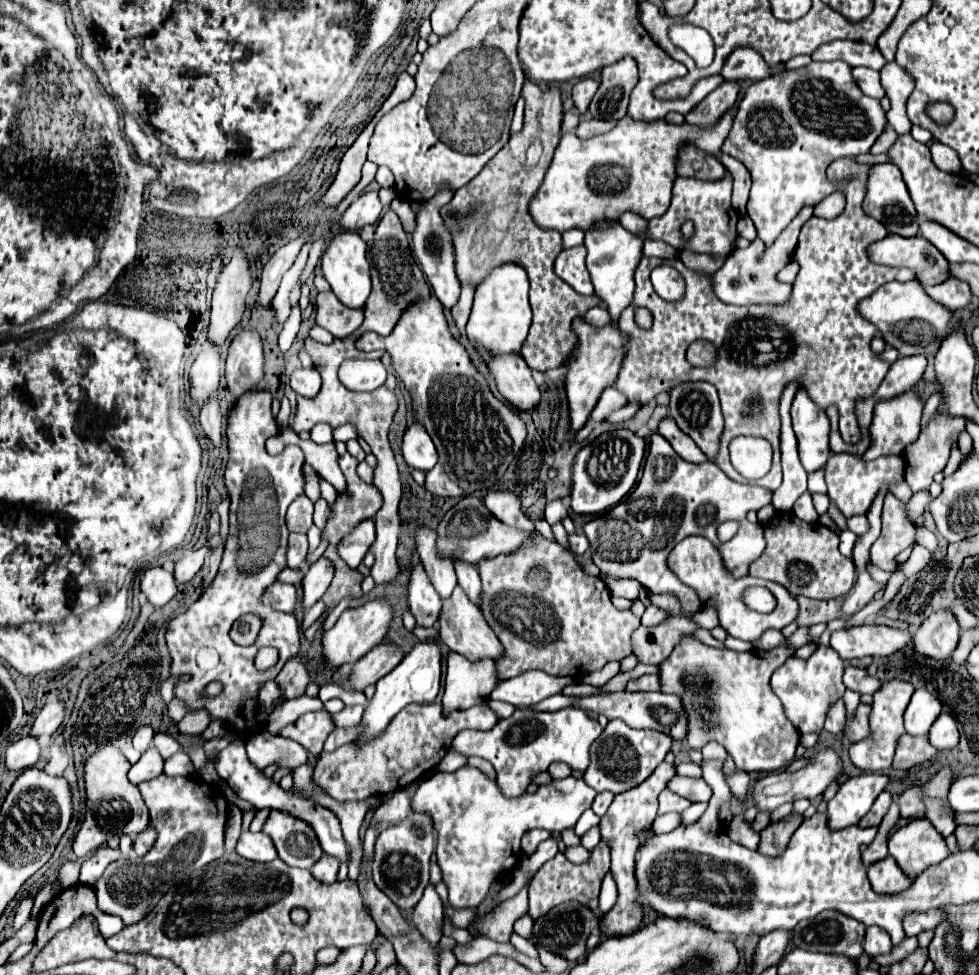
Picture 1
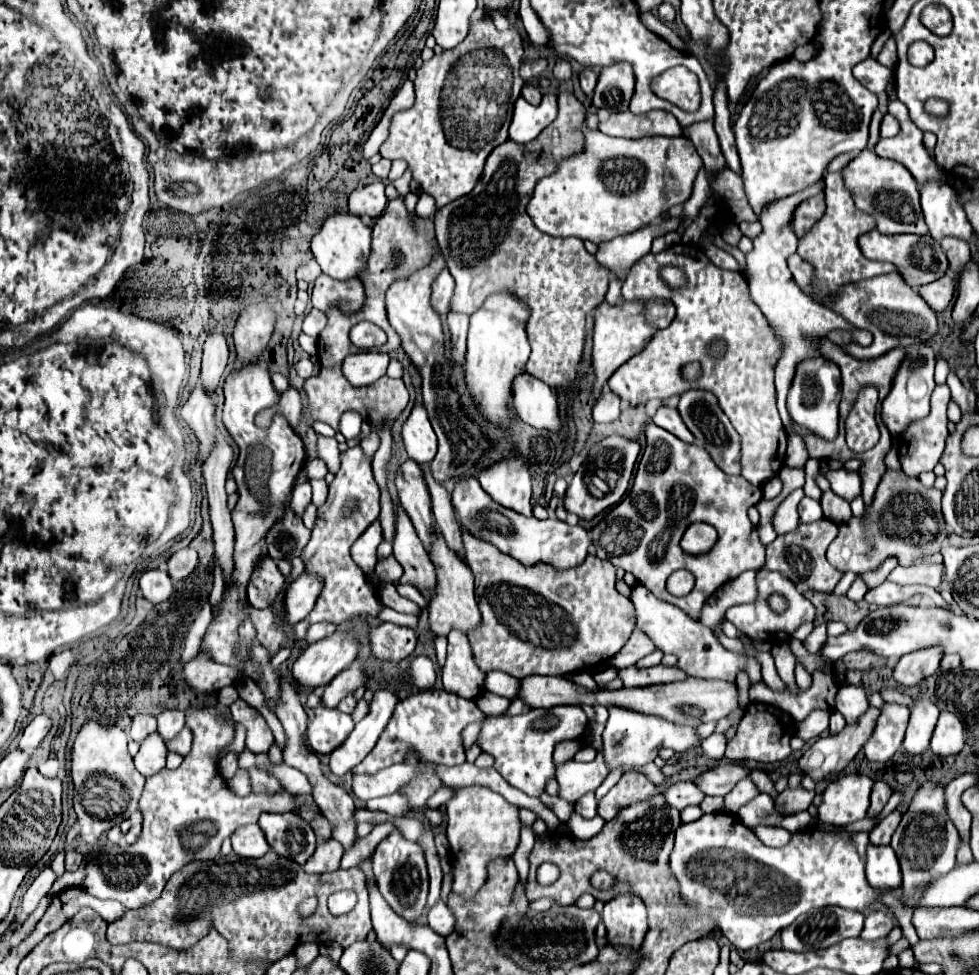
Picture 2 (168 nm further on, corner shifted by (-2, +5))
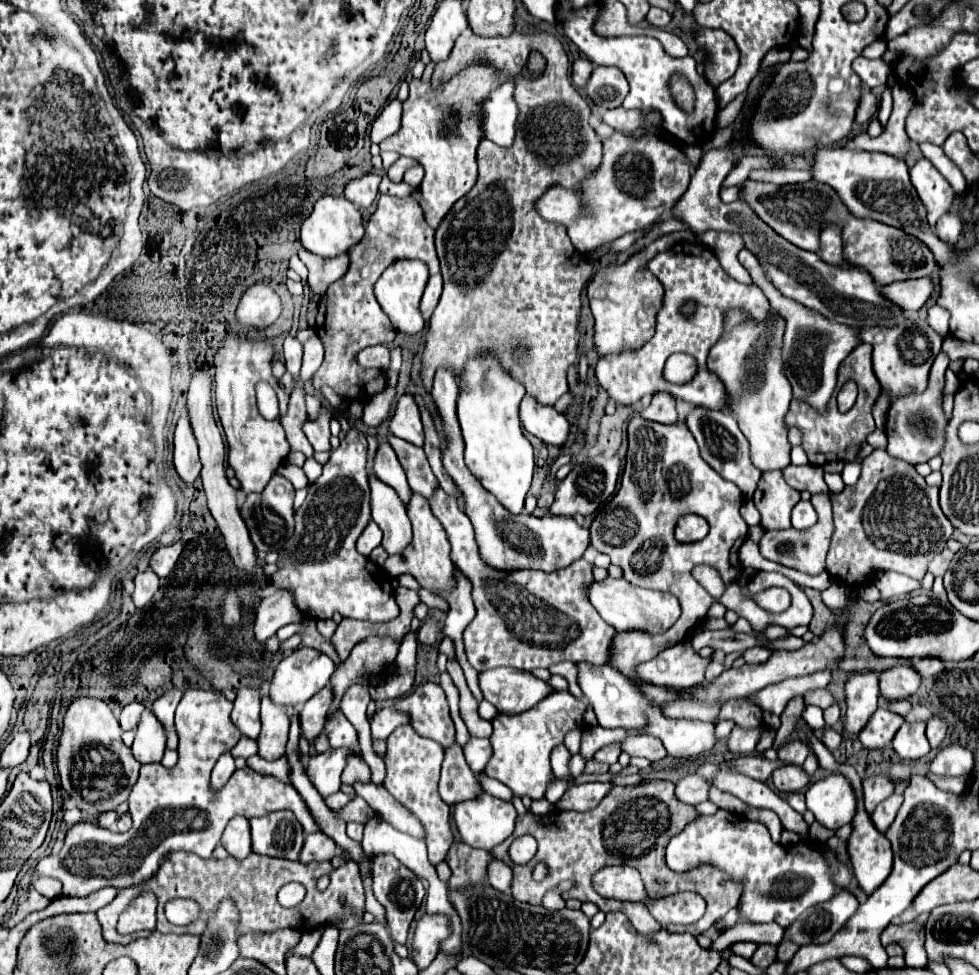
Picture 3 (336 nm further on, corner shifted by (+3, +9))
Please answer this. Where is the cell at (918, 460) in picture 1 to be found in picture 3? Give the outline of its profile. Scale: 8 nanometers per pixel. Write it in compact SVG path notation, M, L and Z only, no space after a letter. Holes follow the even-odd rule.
M940 351L932 363L928 387L922 391L922 395L910 395L908 399L896 399L896 403L890 405L885 428L886 435L888 435L888 447L886 447L888 455L916 465L916 463L930 461L934 455L942 451L944 441L946 441L944 429L948 423L942 411L942 389L944 389L945 372L949 363L947 355ZM918 423L922 425L918 427Z

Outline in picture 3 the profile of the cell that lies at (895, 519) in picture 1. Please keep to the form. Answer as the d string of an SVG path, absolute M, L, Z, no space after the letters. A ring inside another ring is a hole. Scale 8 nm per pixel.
M874 449L862 461L858 483L844 487L830 501L834 509L834 535L826 571L834 581L850 589L870 583L870 575L878 571L896 571L922 579L928 563L946 547L954 531L936 503L938 489L928 487L914 465L890 457L884 449Z

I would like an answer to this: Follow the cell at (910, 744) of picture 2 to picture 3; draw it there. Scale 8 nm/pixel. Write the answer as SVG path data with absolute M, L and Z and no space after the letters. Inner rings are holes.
M904 723L892 741L894 751L902 759L920 759L928 755L930 743L924 735L924 729L926 729L926 723Z

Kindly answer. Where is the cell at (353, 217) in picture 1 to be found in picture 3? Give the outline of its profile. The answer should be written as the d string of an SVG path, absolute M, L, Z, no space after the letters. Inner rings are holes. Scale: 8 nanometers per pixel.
M366 173L358 179L352 179L346 189L344 189L344 197L348 201L352 201L356 207L364 207L368 209L376 195L378 195L378 185L380 185L380 175L378 173Z

